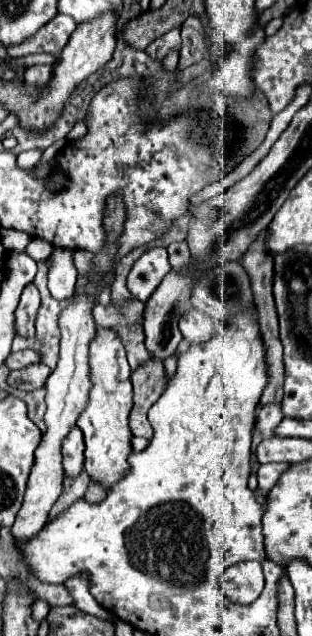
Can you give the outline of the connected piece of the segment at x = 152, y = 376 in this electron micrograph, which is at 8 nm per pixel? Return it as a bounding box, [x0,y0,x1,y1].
[129,359,167,439]

